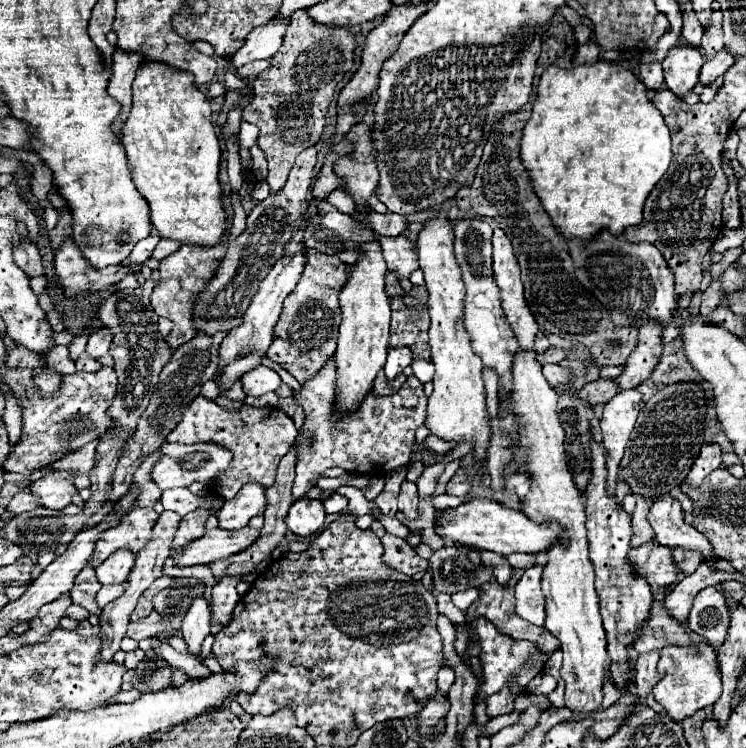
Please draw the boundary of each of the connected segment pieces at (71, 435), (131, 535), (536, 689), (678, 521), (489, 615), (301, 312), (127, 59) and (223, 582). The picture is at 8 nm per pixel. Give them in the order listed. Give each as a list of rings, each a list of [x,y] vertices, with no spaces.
[[[103,366],[93,374],[77,370],[75,374],[65,376],[61,390],[55,392],[55,396],[43,400],[37,396],[37,388],[31,376],[31,370],[17,370],[3,376],[23,406],[23,434],[5,462],[5,472],[17,472],[23,476],[29,476],[31,472],[43,468],[47,462],[53,462],[63,452],[63,446],[75,444],[77,450],[97,436],[101,438],[111,426],[107,408],[111,406],[117,388],[117,376],[113,368]]]
[[[135,508],[121,520],[119,526],[109,528],[99,538],[95,544],[95,560],[89,560],[89,566],[99,566],[117,548],[129,548],[131,552],[143,548],[147,536],[151,536],[151,524],[155,524],[157,516],[159,514],[153,508]]]
[[[537,674],[525,688],[529,694],[551,694],[557,688],[557,680],[549,674]]]
[[[671,494],[651,500],[647,520],[651,522],[655,530],[655,540],[659,544],[665,544],[671,548],[681,546],[687,550],[699,550],[703,552],[703,560],[709,560],[709,562],[715,560],[709,540],[683,520],[681,504]]]
[[[515,578],[511,580],[511,584],[507,588],[499,586],[497,580],[489,580],[487,584],[481,586],[483,594],[479,596],[477,602],[473,602],[467,610],[467,618],[475,620],[479,616],[485,616],[487,620],[491,620],[499,632],[513,636],[515,640],[533,640],[539,650],[543,650],[545,654],[551,654],[553,650],[559,648],[559,642],[555,640],[555,636],[551,636],[551,632],[547,632],[547,628],[543,626],[533,626],[527,620],[523,620],[521,616],[517,616],[515,606],[513,606],[513,586],[515,586]]]
[[[307,248],[305,270],[293,288],[293,292],[285,298],[279,322],[275,324],[273,344],[267,350],[267,356],[285,368],[299,384],[309,382],[335,354],[341,312],[339,312],[339,288],[343,288],[343,280],[347,280],[345,264],[337,256],[315,252]]]
[[[115,50],[113,54],[113,66],[111,66],[111,78],[109,78],[107,92],[111,98],[115,98],[121,104],[121,112],[111,126],[117,138],[121,138],[121,130],[125,126],[123,122],[129,118],[129,110],[132,107],[132,83],[141,65],[139,62],[141,62],[139,56],[125,54],[123,50]]]
[[[247,574],[241,576],[223,576],[215,586],[213,586],[213,602],[211,602],[211,622],[219,622],[223,626],[229,624],[231,620],[231,612],[235,608],[235,604],[239,602],[239,594],[237,594],[237,584],[245,582]]]

